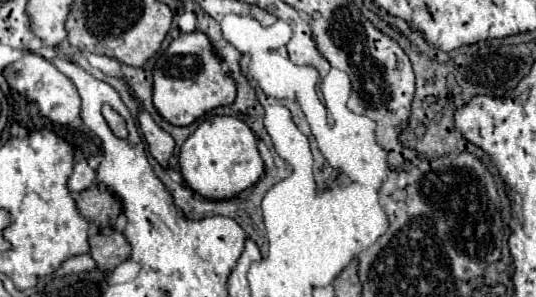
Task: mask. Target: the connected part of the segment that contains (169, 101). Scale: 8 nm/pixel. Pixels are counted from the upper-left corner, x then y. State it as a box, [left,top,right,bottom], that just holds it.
[153,32,237,126]

